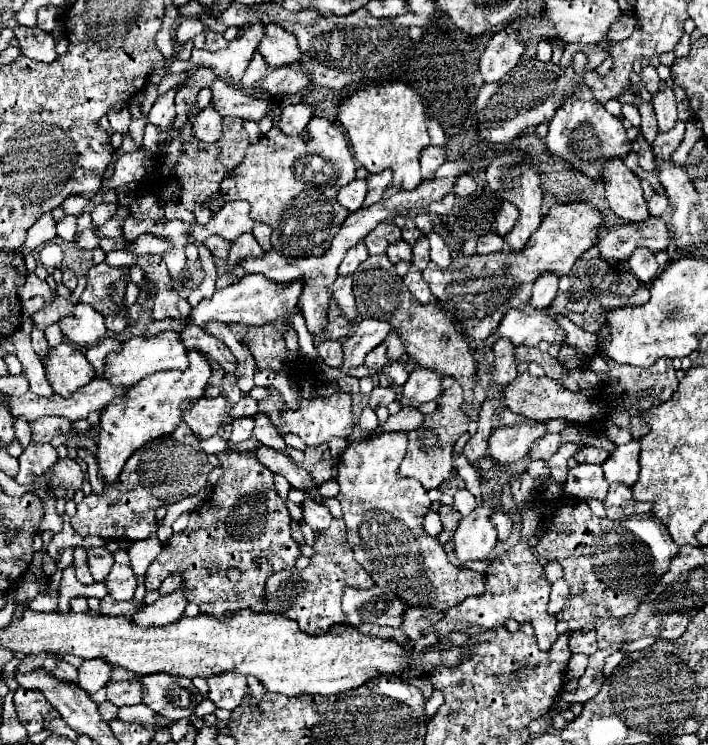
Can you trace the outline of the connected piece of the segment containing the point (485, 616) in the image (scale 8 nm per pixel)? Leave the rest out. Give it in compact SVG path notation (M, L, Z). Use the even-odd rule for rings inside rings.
M521 536L521 540L511 550L495 558L489 570L485 572L485 578L487 578L485 596L471 596L469 600L463 600L457 608L449 608L445 612L441 624L437 624L439 642L433 648L425 650L421 656L423 668L435 668L437 664L453 664L461 660L463 652L467 650L451 648L449 652L445 652L439 646L445 644L445 636L449 636L449 632L469 628L469 624L481 624L483 628L495 628L495 626L503 626L507 618L515 618L519 624L529 622L535 628L535 638L541 648L551 648L551 644L557 640L557 630L555 630L557 618L547 612L551 584L545 578L545 570L541 562L535 558L535 554L529 548L529 538Z

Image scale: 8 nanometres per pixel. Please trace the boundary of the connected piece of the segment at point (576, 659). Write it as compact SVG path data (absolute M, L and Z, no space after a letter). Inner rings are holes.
M573 654L571 660L569 660L569 666L567 666L567 674L569 678L581 678L583 672L587 668L587 656L581 656L581 654Z

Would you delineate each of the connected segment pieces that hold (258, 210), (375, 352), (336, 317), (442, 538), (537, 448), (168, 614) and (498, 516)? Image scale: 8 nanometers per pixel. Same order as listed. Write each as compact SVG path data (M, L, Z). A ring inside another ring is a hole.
M313 118L299 136L285 136L279 128L271 128L257 144L245 150L245 158L235 166L221 182L221 194L225 200L245 200L251 204L251 218L255 222L265 222L273 228L271 244L273 250L285 256L317 256L329 250L333 236L339 232L341 224L349 216L349 210L337 202L337 192L341 186L355 180L357 162L351 156L349 144L343 130L325 118Z
M379 344L377 348L373 348L369 354L367 354L367 358L365 358L365 366L367 368L371 368L371 370L379 370L379 368L383 368L385 364L389 364L391 360L389 360L389 356L387 356L387 346L385 344Z
M331 298L331 302L329 302L329 314L327 314L327 320L329 320L327 328L325 328L319 336L313 336L315 346L323 344L325 340L339 340L339 338L347 338L347 336L349 336L349 332L351 332L351 328L353 328L353 322L351 322L351 320L347 320L347 318L343 316L343 312L341 312L339 304L337 304L333 298Z
M441 506L441 508L439 508L439 516L441 516L443 530L441 530L441 534L437 536L437 540L439 540L441 544L445 544L445 542L455 534L455 528L457 528L457 524L459 524L459 520L461 520L461 514L459 514L453 506Z
M547 434L541 440L533 442L533 448L529 450L529 456L533 460L549 460L557 448L561 446L561 434Z
M181 588L169 596L161 596L157 602L141 608L139 612L133 614L133 624L137 626L165 626L183 616L183 610L187 606L185 592Z
M494 512L491 516L491 523L497 530L498 541L503 542L508 539L513 529L513 521L508 513Z

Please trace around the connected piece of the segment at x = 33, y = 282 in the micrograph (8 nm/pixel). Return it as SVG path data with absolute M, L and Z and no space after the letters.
M27 274L27 282L25 286L21 286L21 292L19 292L21 300L29 300L29 298L35 298L35 296L41 296L47 304L53 302L53 292L49 288L49 284L41 278L37 278L35 274Z

